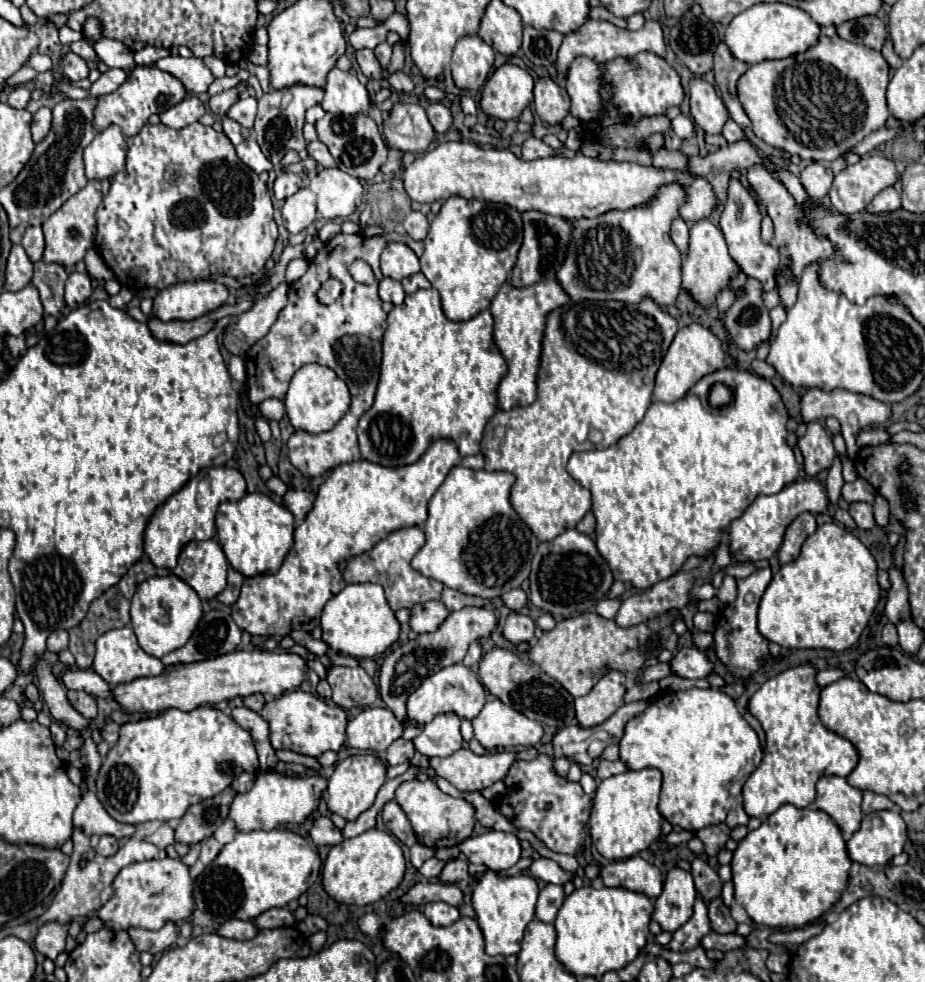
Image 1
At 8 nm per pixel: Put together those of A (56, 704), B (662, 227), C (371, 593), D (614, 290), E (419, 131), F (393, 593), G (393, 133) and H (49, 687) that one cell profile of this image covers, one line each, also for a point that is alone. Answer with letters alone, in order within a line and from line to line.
A H
B D
C
E G
F

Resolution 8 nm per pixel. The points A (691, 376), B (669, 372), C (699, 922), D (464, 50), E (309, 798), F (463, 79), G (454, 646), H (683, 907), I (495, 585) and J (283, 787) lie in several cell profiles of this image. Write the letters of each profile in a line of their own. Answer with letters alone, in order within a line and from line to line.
A B
C
D F
E J
G
H
I

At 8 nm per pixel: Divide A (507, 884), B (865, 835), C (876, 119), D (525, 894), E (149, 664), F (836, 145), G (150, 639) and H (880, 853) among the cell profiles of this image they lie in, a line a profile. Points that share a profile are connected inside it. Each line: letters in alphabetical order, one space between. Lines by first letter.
A D
B H
C F
E
G

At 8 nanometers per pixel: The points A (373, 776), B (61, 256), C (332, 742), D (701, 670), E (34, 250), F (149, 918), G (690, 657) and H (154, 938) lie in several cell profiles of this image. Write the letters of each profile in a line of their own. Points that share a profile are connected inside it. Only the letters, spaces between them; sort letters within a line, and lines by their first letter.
A
B
C
D G
E
F
H

